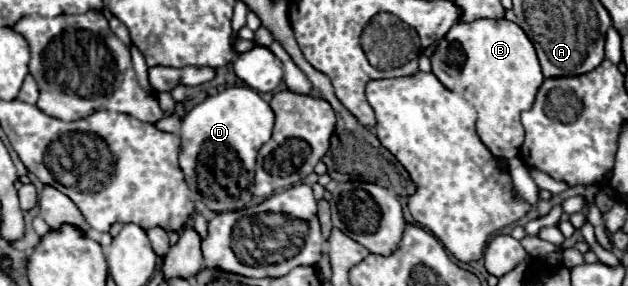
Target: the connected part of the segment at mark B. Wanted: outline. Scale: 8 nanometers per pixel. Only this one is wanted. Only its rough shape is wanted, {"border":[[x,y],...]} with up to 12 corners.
{"border":[[508,19],[456,23],[432,73],[496,157],[524,141],[544,75]]}

